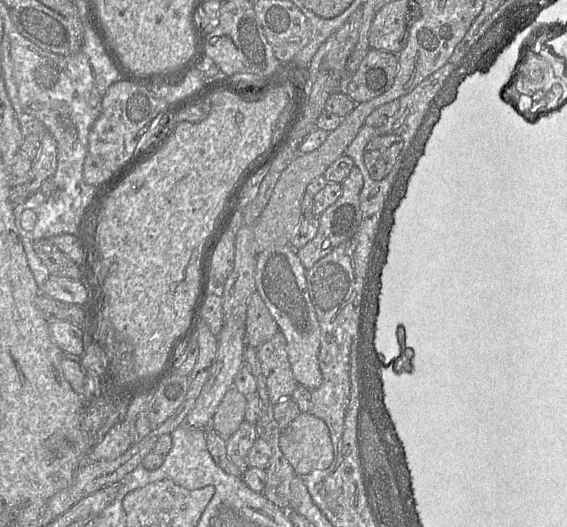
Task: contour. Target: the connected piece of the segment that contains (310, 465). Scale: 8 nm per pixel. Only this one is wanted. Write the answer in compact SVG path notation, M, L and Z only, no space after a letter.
M301 412L281 430L279 446L295 474L299 476L325 470L333 462L329 429L322 419L309 412Z

